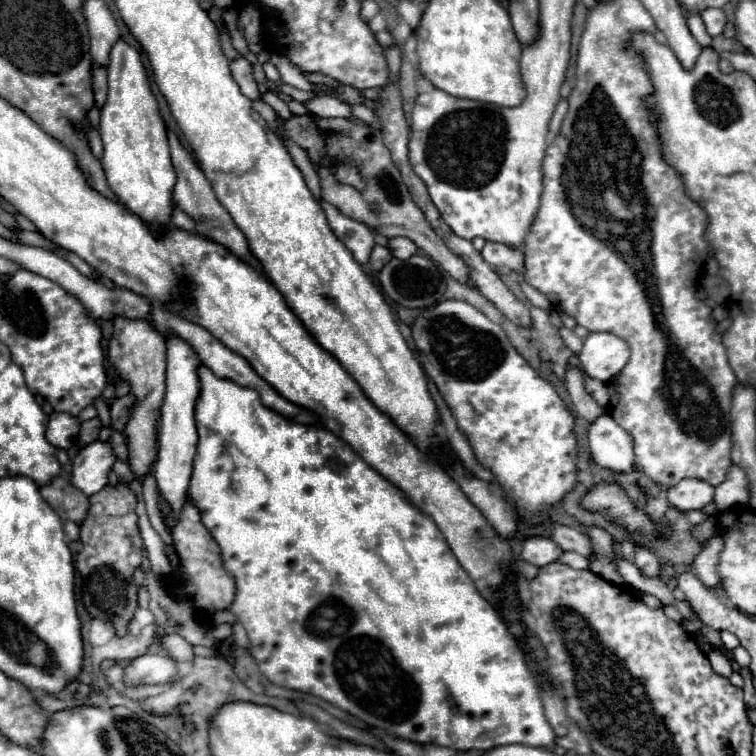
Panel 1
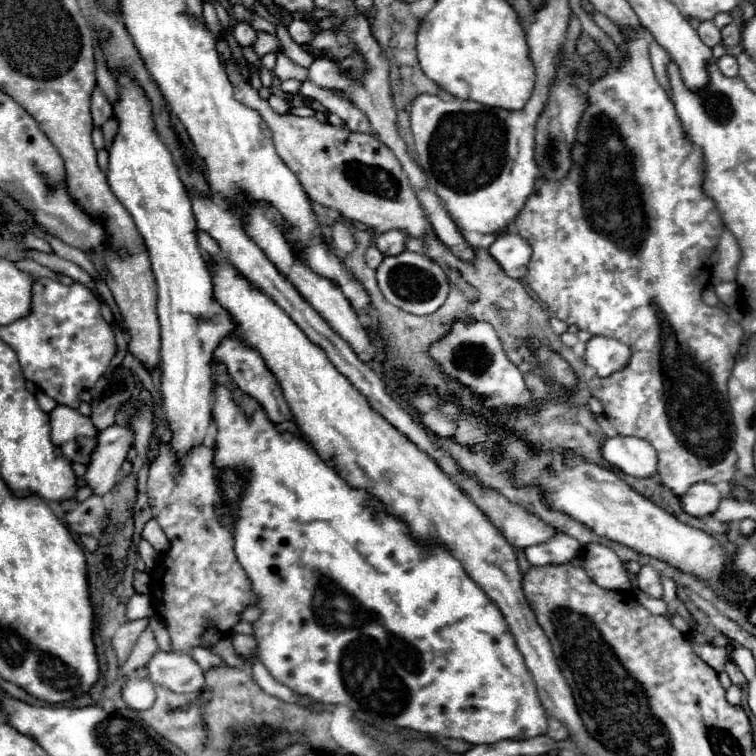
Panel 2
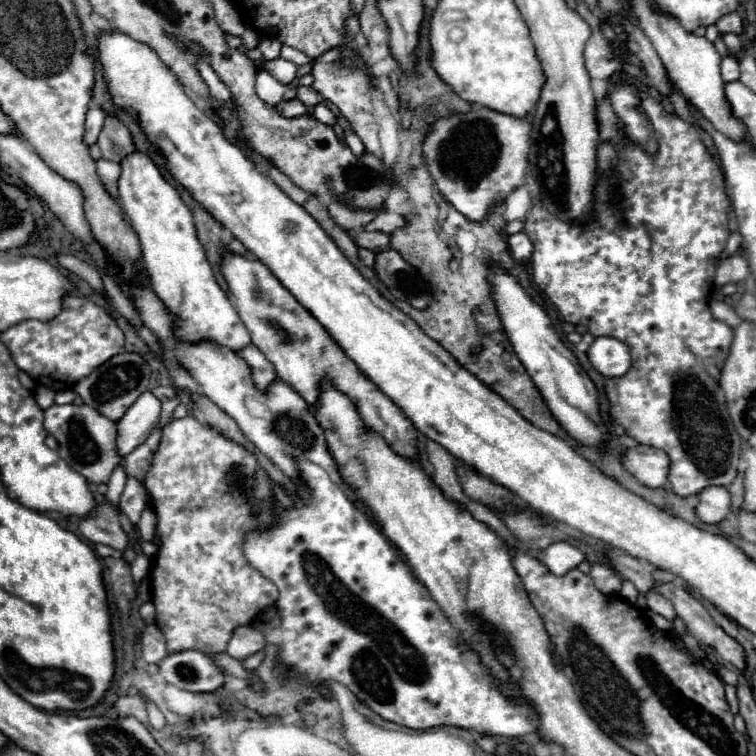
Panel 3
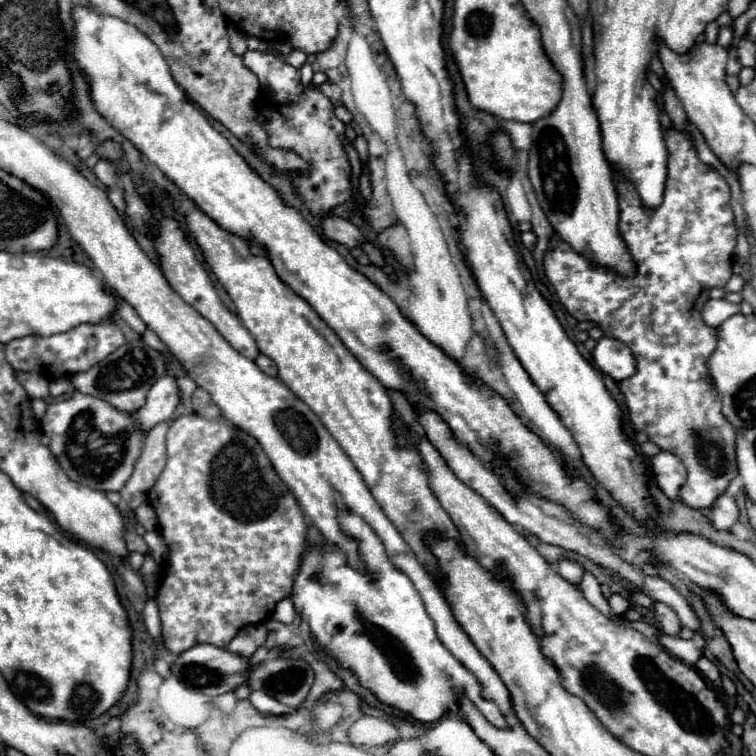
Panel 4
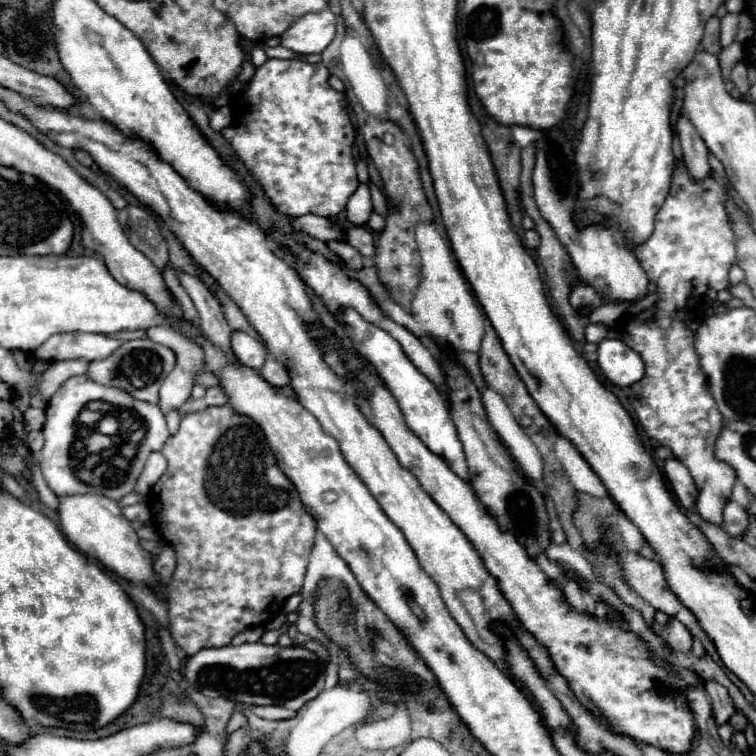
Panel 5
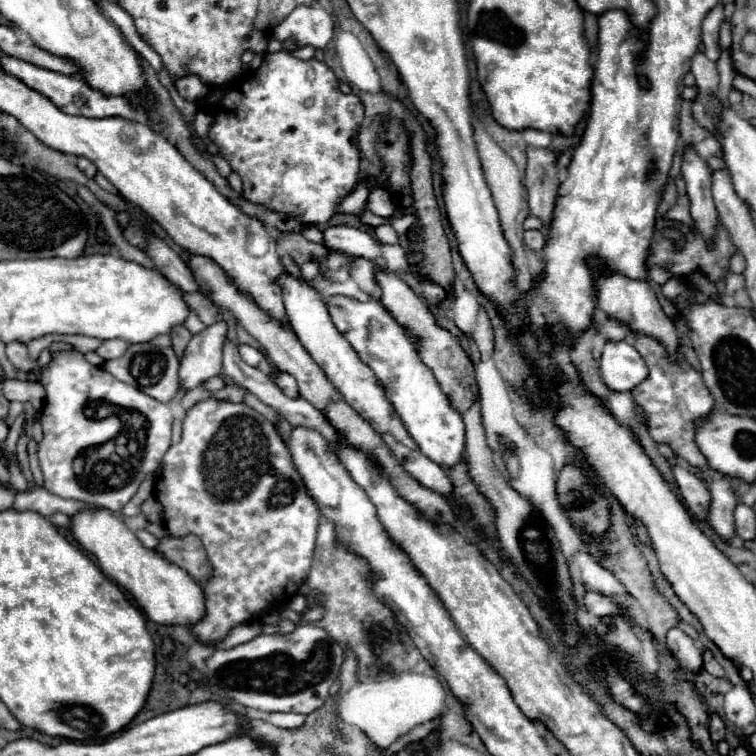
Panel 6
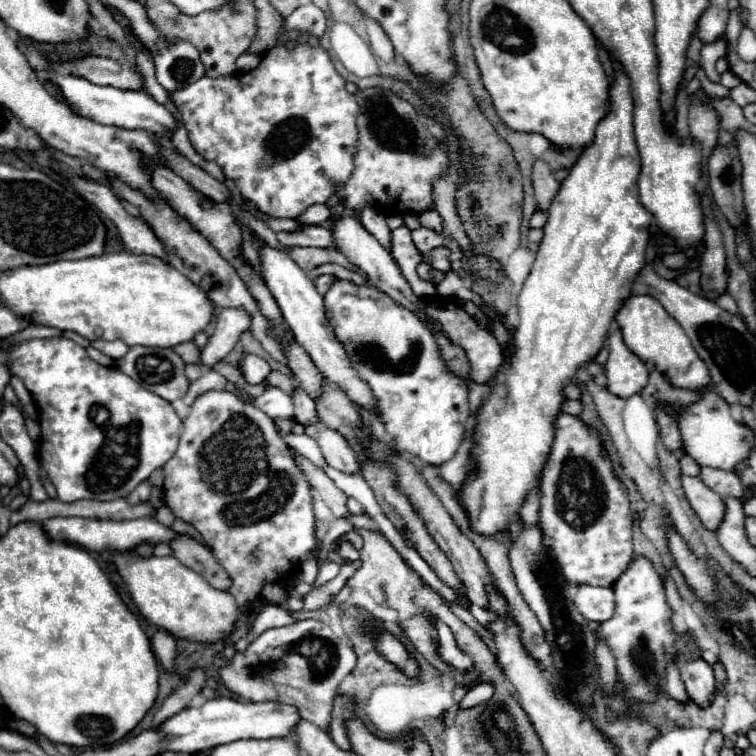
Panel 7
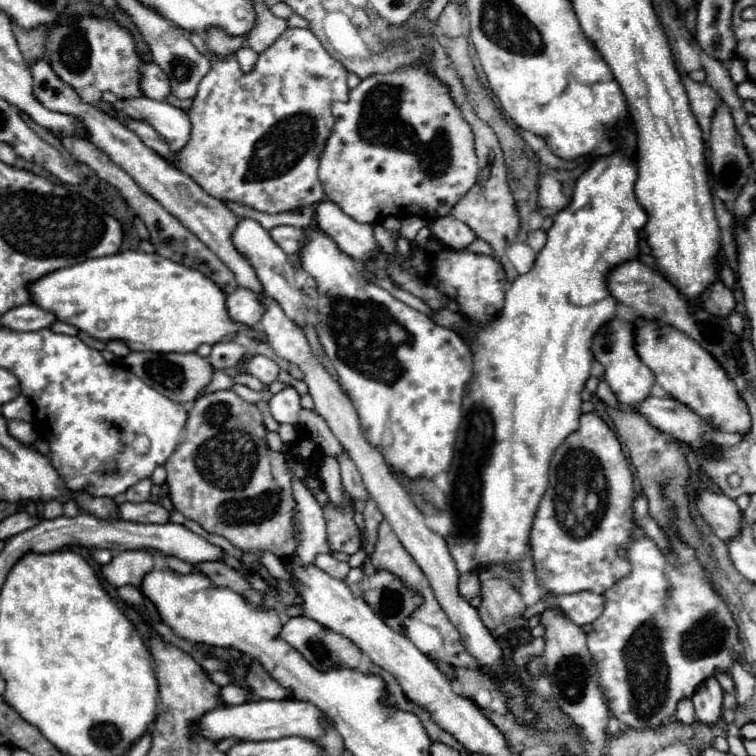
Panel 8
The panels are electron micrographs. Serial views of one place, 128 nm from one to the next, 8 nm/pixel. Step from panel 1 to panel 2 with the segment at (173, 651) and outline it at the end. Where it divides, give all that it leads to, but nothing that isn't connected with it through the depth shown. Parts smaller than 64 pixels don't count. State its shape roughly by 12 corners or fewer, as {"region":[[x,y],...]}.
{"region":[[208,648],[190,654],[204,670],[224,666],[222,658]]}

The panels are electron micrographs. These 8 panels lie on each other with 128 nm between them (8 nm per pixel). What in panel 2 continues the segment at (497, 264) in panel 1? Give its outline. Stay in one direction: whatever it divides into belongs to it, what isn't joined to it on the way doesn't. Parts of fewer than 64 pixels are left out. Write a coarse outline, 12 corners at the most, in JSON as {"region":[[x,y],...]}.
{"region":[[506,232],[488,250],[508,276],[524,278],[532,248]]}

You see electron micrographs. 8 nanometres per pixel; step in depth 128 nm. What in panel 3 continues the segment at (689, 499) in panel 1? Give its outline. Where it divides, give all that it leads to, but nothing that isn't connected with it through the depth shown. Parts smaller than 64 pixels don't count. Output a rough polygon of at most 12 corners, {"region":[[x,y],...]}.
{"region":[[710,486],[698,494],[696,514],[720,524],[730,512],[730,492]]}

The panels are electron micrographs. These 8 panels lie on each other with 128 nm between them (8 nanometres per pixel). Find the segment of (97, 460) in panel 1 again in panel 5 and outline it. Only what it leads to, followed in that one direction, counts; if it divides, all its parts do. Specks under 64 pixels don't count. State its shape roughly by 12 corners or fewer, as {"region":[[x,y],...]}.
{"region":[[170,326],[148,328],[152,342],[172,348],[176,368],[160,388],[166,414],[190,398],[206,366],[204,348]]}

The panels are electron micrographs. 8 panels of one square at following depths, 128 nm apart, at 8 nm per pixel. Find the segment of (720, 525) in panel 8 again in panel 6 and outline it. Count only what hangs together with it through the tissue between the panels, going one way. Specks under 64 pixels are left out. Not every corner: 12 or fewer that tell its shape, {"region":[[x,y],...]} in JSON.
{"region":[[674,466],[690,514],[708,518],[710,492],[692,472]]}

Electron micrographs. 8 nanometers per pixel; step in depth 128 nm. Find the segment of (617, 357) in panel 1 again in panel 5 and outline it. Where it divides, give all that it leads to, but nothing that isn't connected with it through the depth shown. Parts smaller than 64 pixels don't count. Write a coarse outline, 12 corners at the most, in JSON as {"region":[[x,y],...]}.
{"region":[[616,338],[598,344],[602,374],[620,388],[644,376],[642,358]]}

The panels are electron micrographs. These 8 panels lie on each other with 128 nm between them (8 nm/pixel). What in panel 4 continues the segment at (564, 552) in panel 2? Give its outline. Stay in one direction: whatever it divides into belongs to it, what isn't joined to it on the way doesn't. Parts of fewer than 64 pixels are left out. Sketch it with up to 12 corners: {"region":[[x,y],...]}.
{"region":[[560,560],[556,570],[564,580],[578,586],[584,570],[574,560]]}

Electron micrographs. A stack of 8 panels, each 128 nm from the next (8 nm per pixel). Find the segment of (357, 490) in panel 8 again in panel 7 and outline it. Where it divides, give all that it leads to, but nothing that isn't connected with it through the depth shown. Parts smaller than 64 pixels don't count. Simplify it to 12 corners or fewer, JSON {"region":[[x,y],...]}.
{"region":[[318,422],[316,438],[326,462],[346,474],[360,474],[356,454],[340,432]]}

